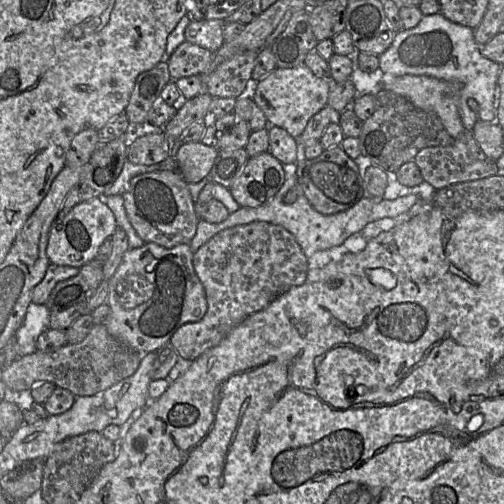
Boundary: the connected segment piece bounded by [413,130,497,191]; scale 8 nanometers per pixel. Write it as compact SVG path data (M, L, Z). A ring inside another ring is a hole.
M464 130L450 145L421 149L413 161L418 166L424 181L432 185L436 191L452 184L478 180L497 174L496 161L484 154L472 131L469 130Z

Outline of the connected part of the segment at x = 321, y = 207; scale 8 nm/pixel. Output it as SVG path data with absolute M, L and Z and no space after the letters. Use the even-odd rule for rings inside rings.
M333 146L327 150L324 150L321 155L314 159L300 159L296 161L297 164L297 171L296 171L296 176L297 176L297 185L301 187L304 196L307 198L308 202L311 204L311 206L319 213L323 215L333 215L342 211L346 211L353 207L358 201L360 201L362 198L370 198L370 196L366 197L366 188L365 184L362 178L362 165L358 165L352 158L350 158L343 148L341 146Z

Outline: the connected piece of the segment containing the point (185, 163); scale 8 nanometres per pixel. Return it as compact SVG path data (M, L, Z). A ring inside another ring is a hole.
M201 142L183 143L176 152L179 172L188 183L210 178L210 171L218 156L218 149Z

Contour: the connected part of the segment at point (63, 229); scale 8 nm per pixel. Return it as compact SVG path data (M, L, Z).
M94 197L75 205L66 215L58 216L49 234L47 256L51 264L80 268L96 259L102 243L111 238L118 224L108 205L99 197Z

